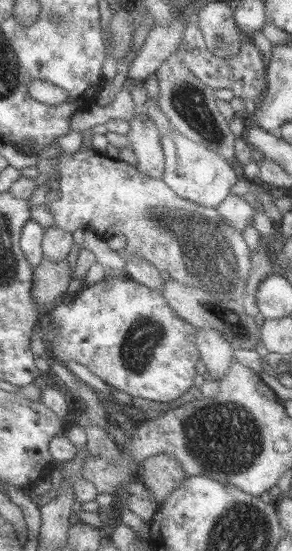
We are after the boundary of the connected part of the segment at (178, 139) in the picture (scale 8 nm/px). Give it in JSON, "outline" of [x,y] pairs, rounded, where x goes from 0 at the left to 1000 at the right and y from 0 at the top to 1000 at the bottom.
{"outline":[[[586,229],[586,241],[555,245],[555,261],[568,283],[568,314],[555,323],[620,359],[716,377],[743,379],[795,352],[822,319],[771,292],[764,281],[654,256]]]}

